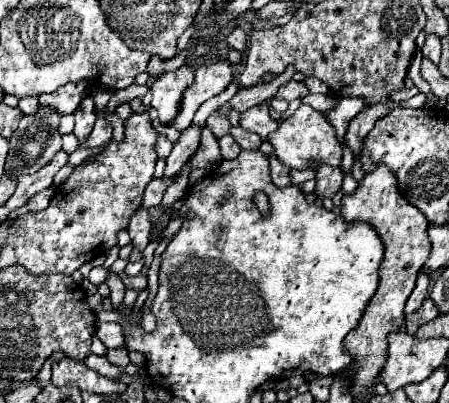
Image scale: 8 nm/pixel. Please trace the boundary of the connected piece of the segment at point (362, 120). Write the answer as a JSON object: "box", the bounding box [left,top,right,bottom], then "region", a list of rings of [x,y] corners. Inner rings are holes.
{"box":[345,103,395,155],"region":[[[381,103],[381,105],[375,105],[375,107],[367,107],[363,109],[351,123],[349,123],[349,129],[345,133],[345,145],[349,149],[353,149],[353,155],[359,155],[361,153],[361,145],[363,145],[363,139],[367,137],[367,133],[373,129],[375,121],[379,121],[381,117],[385,117],[395,105],[393,103]]]}

